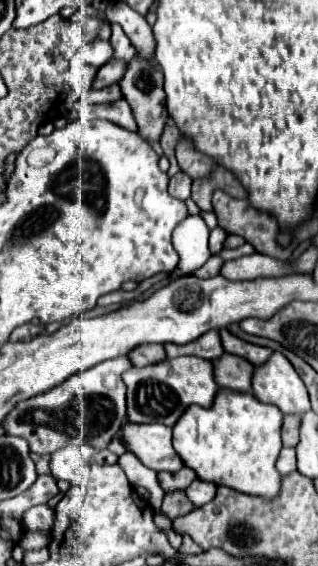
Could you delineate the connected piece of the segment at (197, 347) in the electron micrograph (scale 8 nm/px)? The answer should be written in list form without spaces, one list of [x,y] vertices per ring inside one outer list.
[[[208,331],[208,333],[204,333],[204,337],[198,337],[196,341],[186,343],[186,345],[166,343],[164,349],[166,349],[166,357],[196,355],[196,357],[202,357],[202,359],[208,359],[208,361],[212,361],[212,359],[216,359],[216,357],[220,357],[224,353],[218,331]]]

